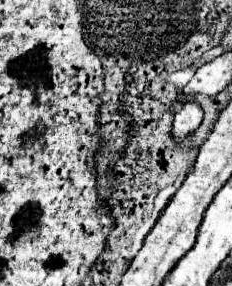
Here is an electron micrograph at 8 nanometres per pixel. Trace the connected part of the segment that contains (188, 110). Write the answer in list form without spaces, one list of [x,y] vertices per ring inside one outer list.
[[[187,101],[177,113],[175,113],[175,133],[173,139],[181,143],[187,139],[203,121],[203,111],[195,101]]]

